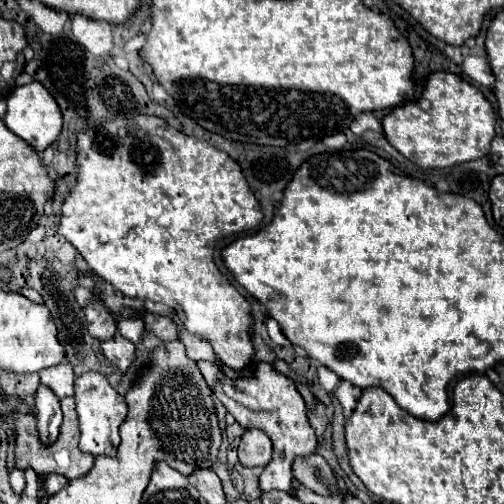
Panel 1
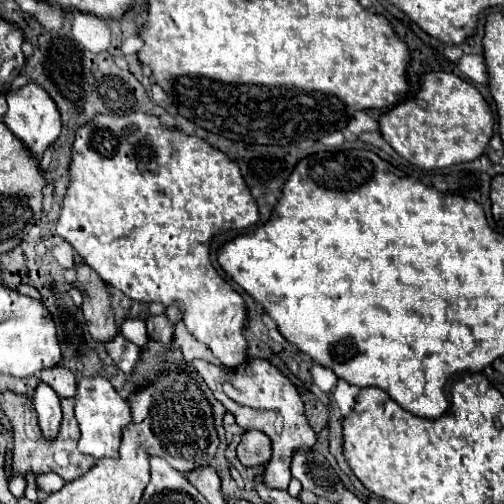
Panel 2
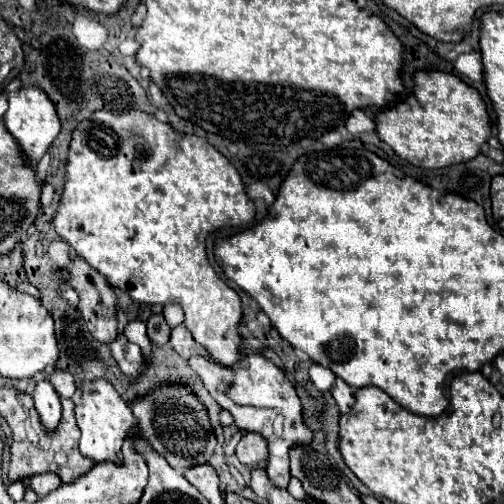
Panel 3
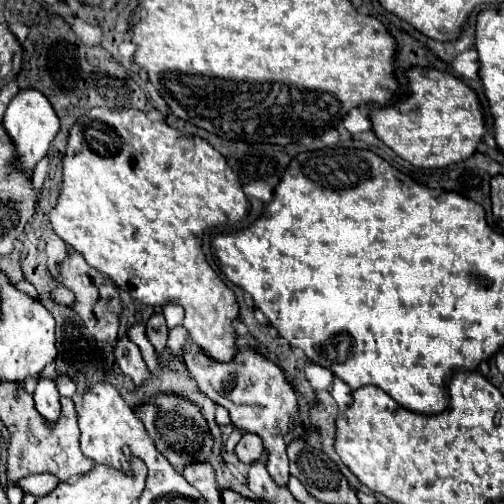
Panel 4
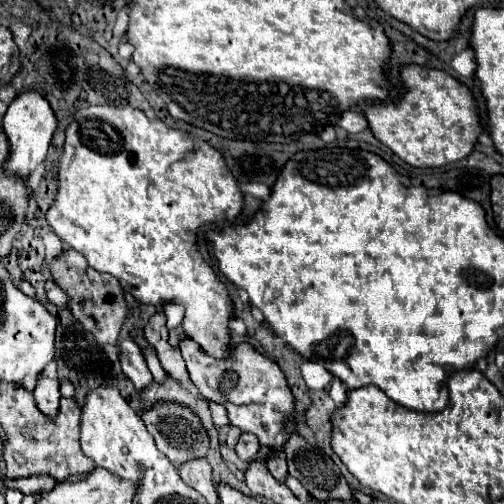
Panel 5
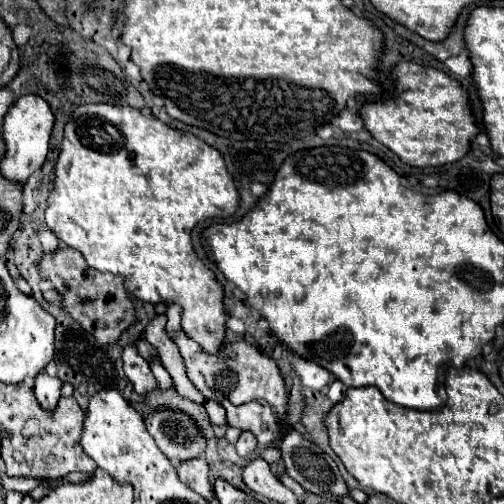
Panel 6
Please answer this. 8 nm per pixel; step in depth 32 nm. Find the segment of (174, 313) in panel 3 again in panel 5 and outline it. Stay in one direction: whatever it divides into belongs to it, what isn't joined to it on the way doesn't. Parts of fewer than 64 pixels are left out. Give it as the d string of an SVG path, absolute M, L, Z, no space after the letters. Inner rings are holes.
M166 304L164 306L164 314L168 318L168 330L172 330L172 328L178 328L178 325L181 325L184 317L184 308L178 304Z

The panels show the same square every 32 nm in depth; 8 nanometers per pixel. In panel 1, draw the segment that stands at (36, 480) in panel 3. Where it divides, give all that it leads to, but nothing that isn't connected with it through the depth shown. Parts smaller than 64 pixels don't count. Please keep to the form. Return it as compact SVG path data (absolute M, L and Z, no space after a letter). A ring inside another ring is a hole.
M44 474L44 476L40 476L40 480L44 486L44 494L48 494L48 496L56 494L58 490L62 490L66 486L64 476L60 476L60 474Z

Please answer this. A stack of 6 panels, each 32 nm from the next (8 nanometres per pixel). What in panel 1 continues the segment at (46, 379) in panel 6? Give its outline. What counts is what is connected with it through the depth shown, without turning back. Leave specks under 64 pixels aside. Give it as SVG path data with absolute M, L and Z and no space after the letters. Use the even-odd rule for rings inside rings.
M44 384L34 394L34 408L36 408L36 418L38 418L38 432L40 440L44 444L52 444L58 436L58 428L62 424L62 410L60 410L60 400L58 396Z

